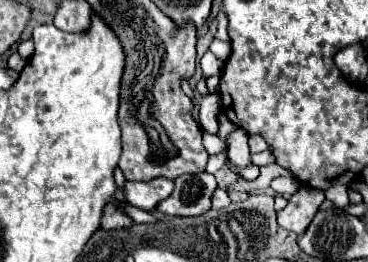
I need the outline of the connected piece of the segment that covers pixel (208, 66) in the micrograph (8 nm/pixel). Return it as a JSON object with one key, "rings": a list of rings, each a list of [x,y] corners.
{"rings":[[[206,52],[202,58],[200,58],[200,66],[202,66],[202,72],[204,76],[214,76],[214,74],[222,74],[224,70],[224,62],[218,60],[212,52]]]}

